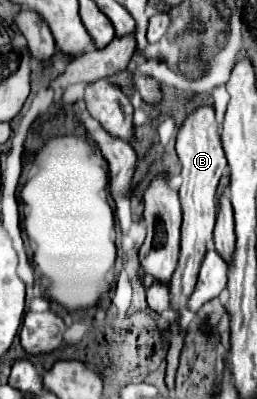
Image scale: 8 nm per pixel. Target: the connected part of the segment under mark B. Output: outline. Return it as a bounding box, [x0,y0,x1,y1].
[171,105,227,315]

